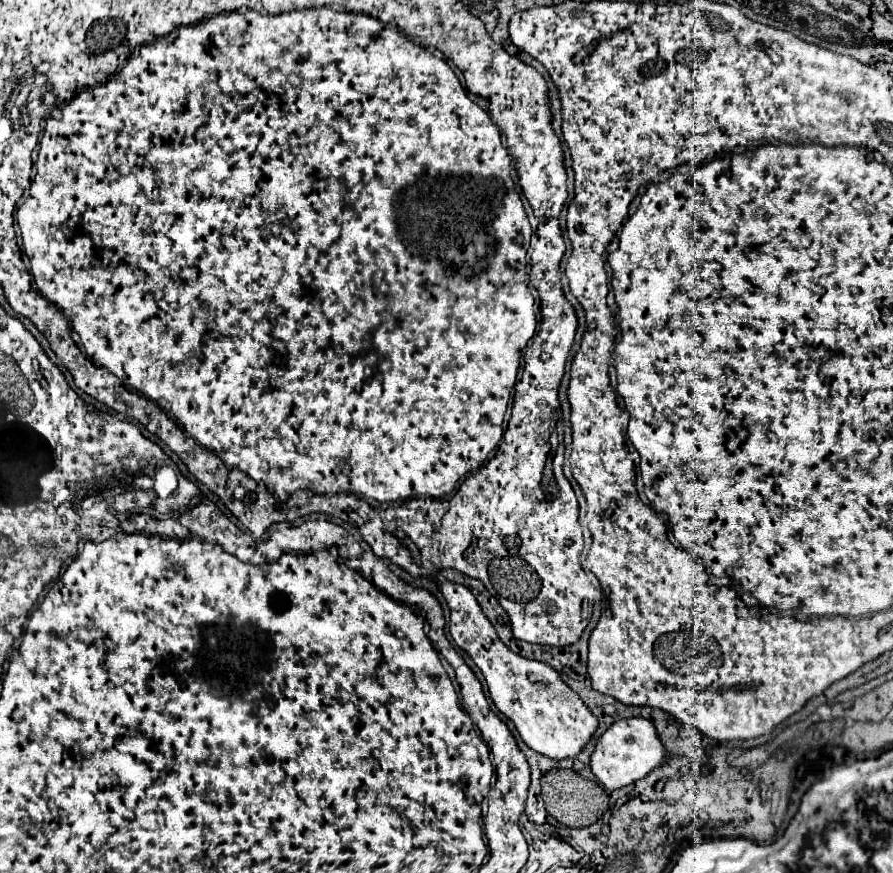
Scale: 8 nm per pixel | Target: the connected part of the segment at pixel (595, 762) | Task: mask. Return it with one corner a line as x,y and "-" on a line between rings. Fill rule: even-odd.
633,717
633,719
621,719
615,721
599,739
595,745
595,751
591,755
591,771
595,773
597,781
613,791
621,789
629,783
635,783
643,779
651,769
655,769
665,757
665,749
657,737
657,731
651,721

